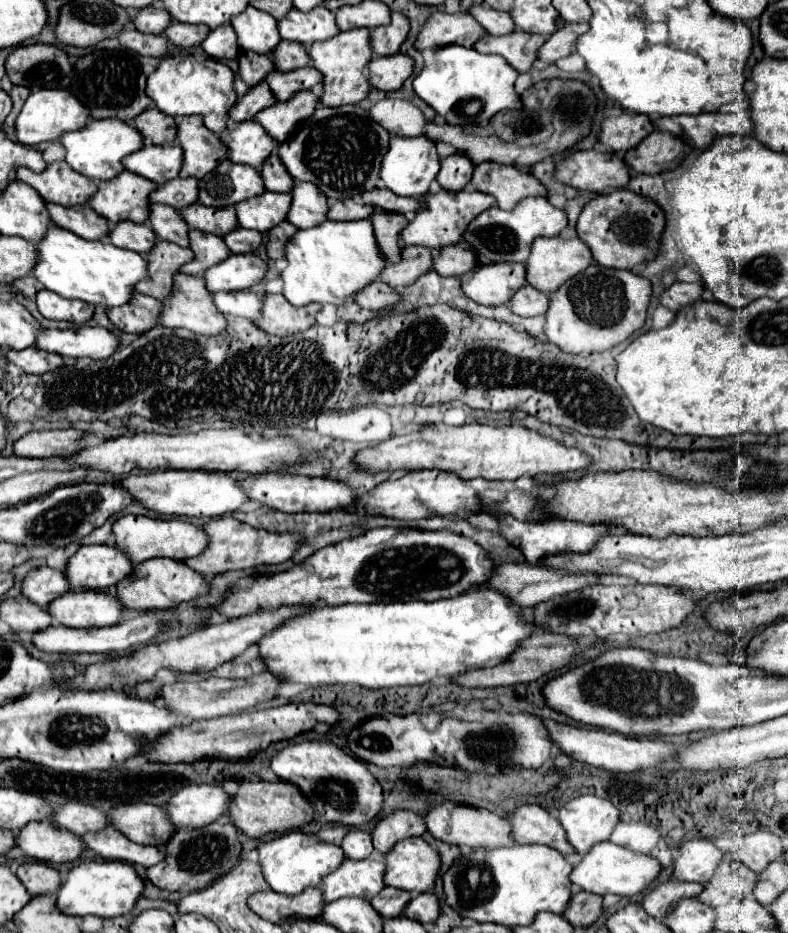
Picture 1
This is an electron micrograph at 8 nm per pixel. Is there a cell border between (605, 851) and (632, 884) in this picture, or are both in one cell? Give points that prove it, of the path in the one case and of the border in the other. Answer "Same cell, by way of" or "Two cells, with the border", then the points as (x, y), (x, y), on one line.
Same cell, by way of (633, 883)

